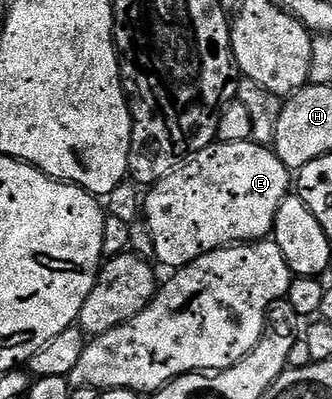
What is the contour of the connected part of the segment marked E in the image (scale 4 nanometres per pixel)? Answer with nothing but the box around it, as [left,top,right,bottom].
[144,139,292,271]

